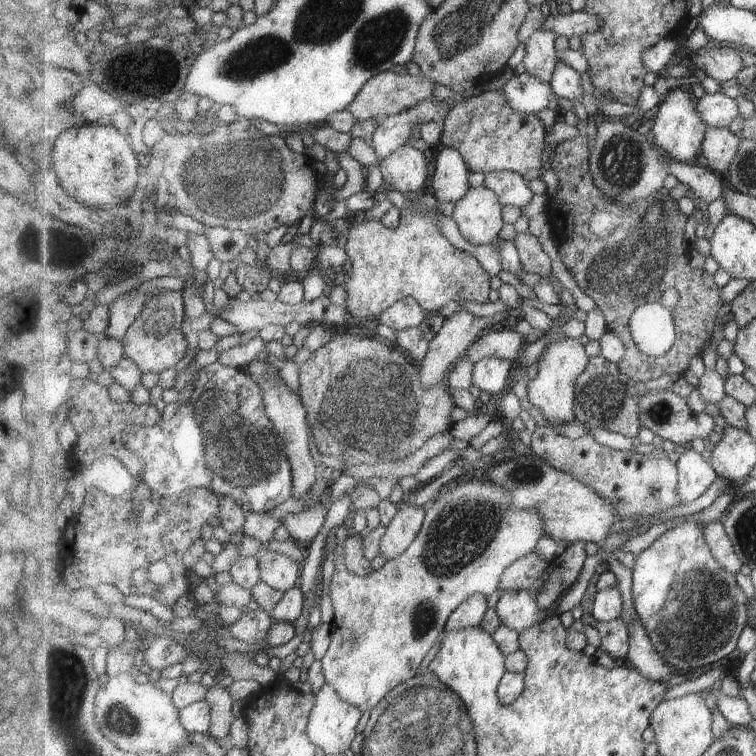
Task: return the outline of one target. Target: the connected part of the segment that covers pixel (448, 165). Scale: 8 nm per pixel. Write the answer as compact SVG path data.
M447 146L436 153L433 194L439 202L457 203L471 188L469 176L472 172L459 150Z

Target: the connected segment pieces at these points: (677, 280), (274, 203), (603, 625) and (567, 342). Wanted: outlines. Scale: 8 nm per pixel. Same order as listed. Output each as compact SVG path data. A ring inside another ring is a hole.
M581 134L578 137L561 142L554 150L554 168L559 175L561 192L557 192L557 202L561 204L561 218L569 218L573 214L573 234L561 244L561 254L567 270L573 274L581 290L593 297L598 307L601 308L607 319L608 330L613 331L627 346L625 360L620 362L619 368L623 374L634 381L645 383L650 379L657 379L661 375L683 375L690 368L689 359L701 355L712 341L711 334L715 330L719 312L723 308L721 298L722 288L717 284L715 274L709 274L703 269L695 269L691 266L691 250L693 246L687 242L687 222L690 216L681 212L678 200L669 195L669 190L662 188L649 199L637 200L633 204L623 204L617 200L611 200L605 196L605 192L595 184L590 172L589 138ZM674 288L679 294L679 300L673 308L675 326L677 328L677 340L673 348L663 356L652 357L641 352L633 340L630 319L633 313L645 303L660 302L661 292L664 289Z
M238 119L232 123L221 123L211 135L198 136L192 134L190 131L185 134L176 133L175 135L166 135L161 138L157 143L155 143L149 150L150 156L154 156L161 160L161 176L164 177L168 182L168 191L172 195L171 199L174 202L174 207L202 224L210 224L210 226L223 226L229 229L241 229L249 235L259 234L259 232L269 232L273 228L277 228L282 225L287 227L293 224L299 224L301 218L307 214L307 210L311 209L313 202L315 202L315 190L319 190L317 186L317 174L313 172L313 168L307 168L309 166L309 160L307 160L307 154L301 149L299 150L292 141L285 142L283 137L277 135L267 135L263 134L261 131L257 130L253 124L249 123L250 119Z
M622 619L609 622L596 620L595 628L602 636L602 649L615 660L628 659L630 651L630 627Z
M559 338L548 344L539 360L537 376L527 383L528 400L537 408L541 408L543 416L551 425L560 426L575 422L576 384L581 374L587 370L591 357L581 340L575 338Z

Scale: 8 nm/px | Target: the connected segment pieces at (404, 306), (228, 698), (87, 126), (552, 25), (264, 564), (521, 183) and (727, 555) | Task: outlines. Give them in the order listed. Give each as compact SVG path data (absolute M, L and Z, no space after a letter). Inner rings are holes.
M404 298L396 302L391 308L380 314L378 321L394 331L401 331L411 327L419 327L429 313L415 298Z
M215 684L209 688L205 700L211 705L212 722L209 736L213 739L225 738L230 734L235 716L233 716L233 702L235 701L228 688Z
M85 123L66 130L53 146L52 168L63 187L85 206L107 209L131 200L141 164L127 135L111 124Z
M573 11L570 14L555 14L545 16L541 30L553 30L555 34L571 38L572 36L580 36L583 34L595 34L597 30L601 30L601 20L599 16L589 14L589 12Z
M261 546L256 557L265 584L283 593L297 586L297 580L301 578L301 564L296 554L280 548Z
M499 170L486 173L483 184L500 196L502 205L525 208L535 196L533 189L529 188L529 181L517 172Z
M722 518L713 522L707 522L703 526L705 538L723 568L733 572L733 574L740 572L744 562L737 554L733 541L729 538L727 530L725 530Z

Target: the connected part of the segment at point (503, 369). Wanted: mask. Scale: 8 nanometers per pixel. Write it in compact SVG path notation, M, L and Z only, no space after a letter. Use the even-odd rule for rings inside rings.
M485 357L475 363L474 384L489 395L499 394L507 388L511 368L513 368L511 360Z

